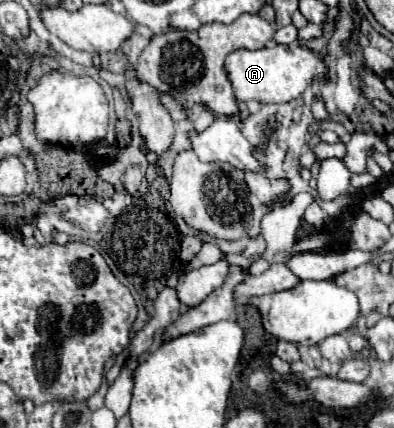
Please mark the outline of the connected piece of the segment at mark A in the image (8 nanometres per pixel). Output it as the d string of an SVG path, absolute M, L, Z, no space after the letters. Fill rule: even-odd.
M298 43L264 47L258 51L234 51L226 59L226 69L238 101L288 103L292 99L298 99L298 95L302 95L314 79L318 79L320 83L328 81L328 67L322 57L308 47L300 47Z

